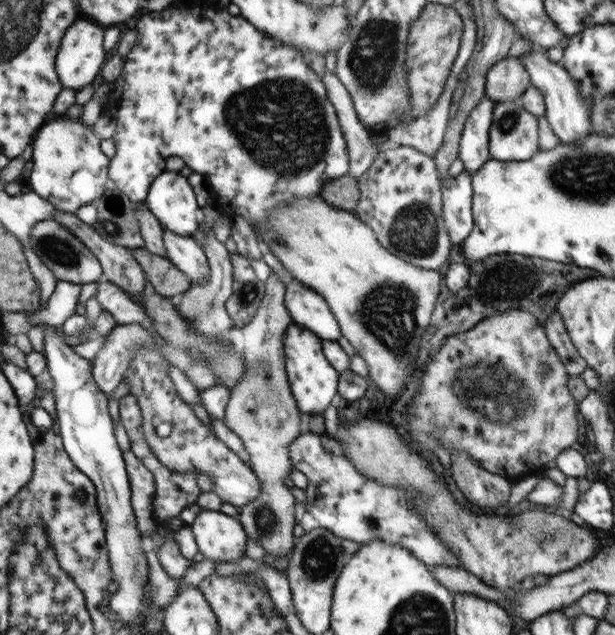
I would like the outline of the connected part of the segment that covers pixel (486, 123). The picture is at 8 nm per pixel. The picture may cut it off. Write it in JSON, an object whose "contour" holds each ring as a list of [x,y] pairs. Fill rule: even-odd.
{"contour":[[[486,96],[467,115],[459,141],[458,157],[473,175],[490,159],[490,126],[495,102]]]}

